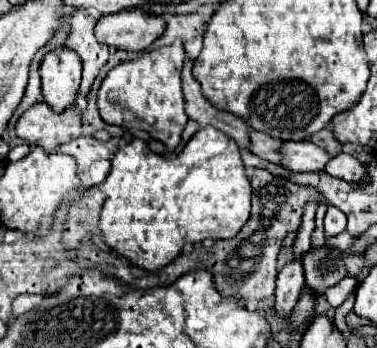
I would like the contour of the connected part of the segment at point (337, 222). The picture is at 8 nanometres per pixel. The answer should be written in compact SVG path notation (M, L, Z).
M328 206L326 218L324 218L324 230L326 230L326 236L338 236L340 232L344 232L346 230L344 212L334 208L334 206Z

